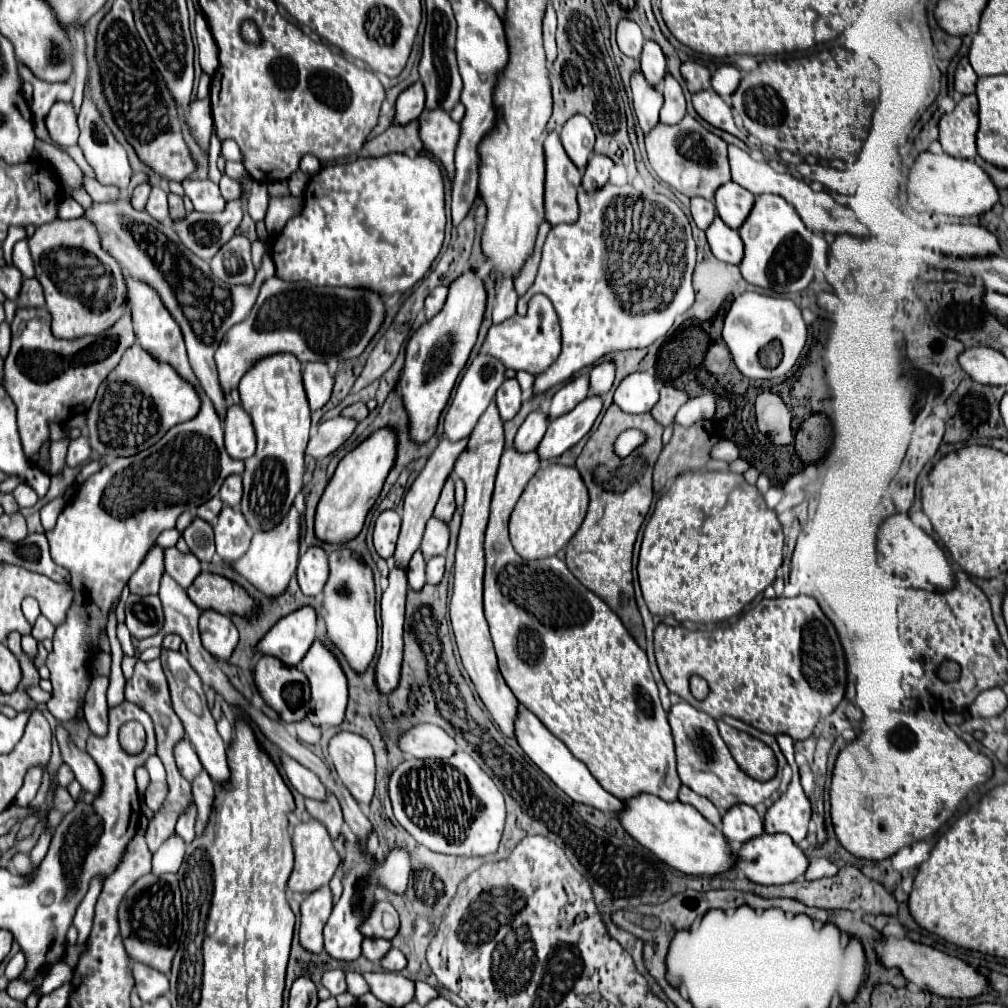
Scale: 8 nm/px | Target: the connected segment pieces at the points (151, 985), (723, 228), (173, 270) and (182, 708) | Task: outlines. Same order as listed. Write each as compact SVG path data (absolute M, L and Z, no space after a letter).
M134 963L132 975L134 975L134 981L136 981L136 991L138 991L140 999L146 1001L146 1003L154 1001L156 997L160 997L168 991L168 979L160 971L150 969L148 965Z
M720 217L714 219L714 223L706 229L706 237L710 243L712 253L726 263L742 263L742 237L738 237L738 231L730 229Z
M120 199L116 203L94 203L94 207L86 211L86 217L94 221L100 229L102 247L122 263L128 275L146 281L162 297L162 303L166 305L166 309L170 309L170 315L174 317L174 321L178 321L182 329L188 359L202 389L212 399L218 415L224 417L228 401L224 399L218 383L214 351L218 349L226 331L250 315L250 309L258 299L258 287L262 287L262 281L276 273L272 257L262 257L254 283L220 285L220 281L210 273L210 265L198 255L194 255L190 249L186 249L186 245L182 245L182 241L170 229L168 223L154 221L154 217L150 217L146 211L136 211L128 199Z
M162 649L160 655L168 685L170 685L170 695L172 695L172 705L176 715L180 717L184 731L190 739L190 743L194 745L204 769L210 773L210 777L214 779L214 783L224 783L230 777L228 771L228 763L226 763L226 743L222 741L222 737L216 731L216 721L210 715L206 697L204 697L204 689L202 689L202 681L198 677L198 673L194 673L194 669L190 669L188 659L180 653L180 651L172 651L172 649Z

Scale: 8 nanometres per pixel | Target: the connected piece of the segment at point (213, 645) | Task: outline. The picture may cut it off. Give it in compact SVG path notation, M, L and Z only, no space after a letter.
M206 609L200 615L200 637L206 651L220 661L226 661L238 643L238 629L230 617L214 609Z

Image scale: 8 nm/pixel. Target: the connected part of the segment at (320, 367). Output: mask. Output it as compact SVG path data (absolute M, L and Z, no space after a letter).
M310 361L304 365L304 389L312 411L326 405L326 401L332 395L332 387L334 387L334 375L330 375L326 363Z

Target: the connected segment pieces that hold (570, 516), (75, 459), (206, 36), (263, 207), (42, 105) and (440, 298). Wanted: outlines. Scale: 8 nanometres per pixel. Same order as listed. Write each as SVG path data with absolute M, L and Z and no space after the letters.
M550 463L548 467L540 467L538 473L530 479L522 497L518 499L518 503L512 511L510 523L508 523L510 541L516 549L516 553L522 555L524 559L544 559L544 557L556 555L562 547L566 547L566 543L574 537L574 533L582 525L586 509L588 509L588 489L586 489L578 469L566 467L566 465L560 465L560 463Z
M82 435L78 439L72 439L70 445L68 445L66 465L68 467L80 467L90 459L90 453L92 453L92 449L90 449L90 443L88 443L86 435Z
M198 13L196 17L196 35L198 35L198 49L200 49L200 65L206 73L214 73L218 67L218 57L216 57L216 47L202 13Z
M253 181L247 197L247 211L254 221L263 221L269 203L268 185Z
M20 63L18 69L20 77L22 77L26 83L32 83L32 87L34 87L32 113L34 113L34 129L36 129L36 135L38 135L42 141L48 141L48 143L50 143L48 131L46 131L46 127L44 127L44 117L48 115L50 107L52 107L56 101L70 101L74 89L72 89L70 83L48 83L48 81L38 79L24 63Z
M444 285L432 289L432 293L426 297L426 319L432 319L442 309L446 295L448 295L448 287L444 287Z

